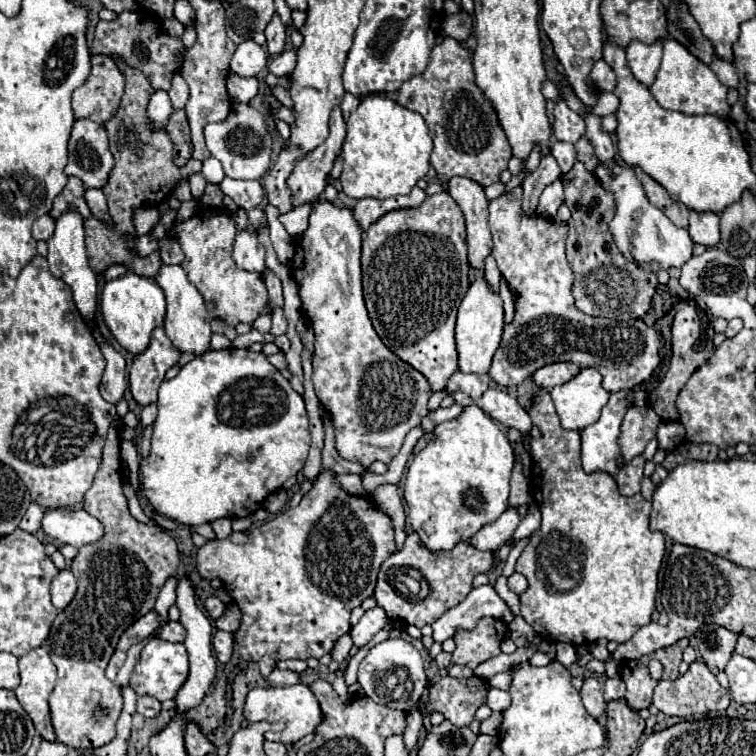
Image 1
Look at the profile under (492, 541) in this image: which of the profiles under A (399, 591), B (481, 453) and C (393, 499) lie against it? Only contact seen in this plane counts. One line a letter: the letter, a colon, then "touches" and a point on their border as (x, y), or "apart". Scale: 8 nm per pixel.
A: touches (481, 550)
B: touches (488, 524)
C: apart

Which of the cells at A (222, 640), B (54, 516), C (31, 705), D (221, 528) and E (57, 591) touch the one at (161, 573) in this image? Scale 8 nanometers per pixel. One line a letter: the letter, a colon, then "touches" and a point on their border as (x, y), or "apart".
A: apart
B: touches (100, 521)
C: touches (51, 691)
D: apart
E: touches (76, 588)

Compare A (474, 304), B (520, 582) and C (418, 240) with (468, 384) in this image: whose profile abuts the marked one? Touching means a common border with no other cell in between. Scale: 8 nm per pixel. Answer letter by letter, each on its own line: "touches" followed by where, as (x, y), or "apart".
A: touches (471, 373)
B: apart
C: touches (449, 379)

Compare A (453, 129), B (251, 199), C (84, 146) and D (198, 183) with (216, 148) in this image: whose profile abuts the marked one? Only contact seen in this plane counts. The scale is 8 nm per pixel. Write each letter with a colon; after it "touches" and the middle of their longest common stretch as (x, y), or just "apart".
A: apart
B: touches (242, 179)
C: apart
D: apart

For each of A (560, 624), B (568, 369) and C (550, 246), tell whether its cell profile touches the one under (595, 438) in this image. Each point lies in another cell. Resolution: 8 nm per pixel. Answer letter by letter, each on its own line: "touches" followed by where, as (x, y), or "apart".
A: touches (581, 461)
B: apart
C: touches (622, 390)

